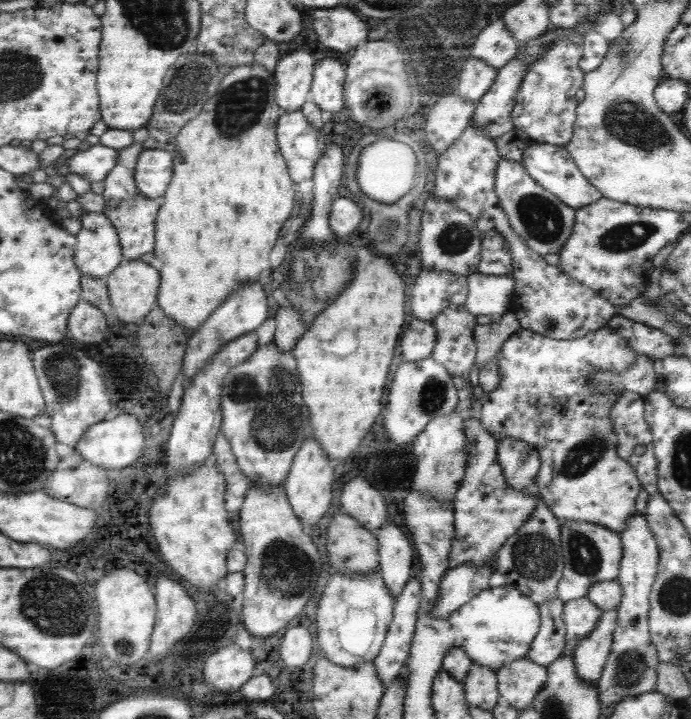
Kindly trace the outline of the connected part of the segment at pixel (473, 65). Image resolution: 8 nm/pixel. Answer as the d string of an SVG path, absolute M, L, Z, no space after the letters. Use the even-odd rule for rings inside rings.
M471 56L461 71L456 93L460 98L476 103L488 92L490 85L494 84L497 74L496 67L490 67L490 63Z

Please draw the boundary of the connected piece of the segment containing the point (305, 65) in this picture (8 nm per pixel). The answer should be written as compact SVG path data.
M294 50L278 61L273 72L275 100L283 111L300 111L309 100L314 63L306 50Z

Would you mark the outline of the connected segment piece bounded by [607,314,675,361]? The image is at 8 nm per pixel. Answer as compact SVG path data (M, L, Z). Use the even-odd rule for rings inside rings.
M617 314L607 324L627 340L634 353L648 356L654 361L675 355L675 340L664 331Z

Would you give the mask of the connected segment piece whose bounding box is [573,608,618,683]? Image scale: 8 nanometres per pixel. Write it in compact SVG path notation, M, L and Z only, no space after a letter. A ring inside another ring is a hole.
M617 608L602 611L594 630L590 631L586 637L578 639L573 652L574 667L578 677L582 677L584 681L597 683L601 677L610 648L612 648L616 620L618 620Z

